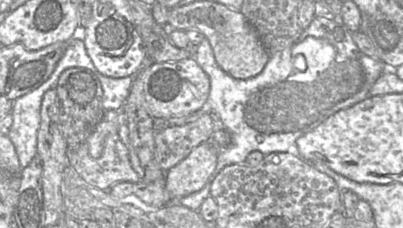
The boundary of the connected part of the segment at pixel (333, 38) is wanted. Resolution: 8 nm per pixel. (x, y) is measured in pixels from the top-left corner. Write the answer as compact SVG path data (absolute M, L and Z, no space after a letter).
M340 16L335 20L315 17L291 48L270 55L264 69L252 78L235 79L227 74L216 62L213 49L206 38L194 47L194 59L210 80L205 111L209 112L217 125L221 123L232 138L230 146L219 151L215 172L205 186L179 200L179 204L194 211L199 211L203 201L210 196L211 183L217 174L226 166L243 164L249 153L259 151L268 155L285 152L300 157L297 139L314 130L336 112L371 97L369 91L385 67L383 61L374 60L360 51Z

